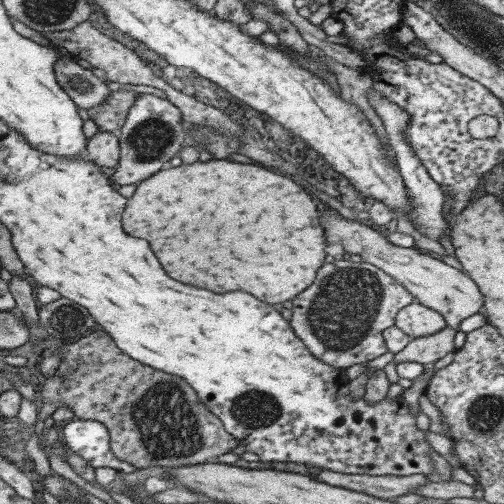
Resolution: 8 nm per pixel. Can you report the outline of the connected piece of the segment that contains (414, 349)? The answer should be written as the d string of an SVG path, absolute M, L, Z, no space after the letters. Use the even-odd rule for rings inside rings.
M445 326L433 335L412 338L412 340L392 359L395 366L401 362L415 362L430 366L446 354L454 351L453 338L456 330Z

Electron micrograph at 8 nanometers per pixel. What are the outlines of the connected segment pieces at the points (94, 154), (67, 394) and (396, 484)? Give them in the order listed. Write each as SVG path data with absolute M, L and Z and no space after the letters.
M98 130L88 140L87 149L89 160L94 161L107 172L115 170L120 163L120 137L116 132Z
M104 329L93 332L75 343L65 344L58 350L60 364L54 375L45 380L42 389L41 418L49 418L57 408L67 406L75 417L83 420L98 420L107 425L111 433L111 450L122 461L139 468L157 466L173 468L189 464L205 464L213 458L232 453L241 441L233 436L224 422L202 402L198 392L181 376L145 366L133 360L113 342L111 334Z
M325 469L319 471L316 480L387 500L402 494L414 493L414 490L419 485L429 483L422 474L412 474L409 476L369 476L365 474L341 474Z

